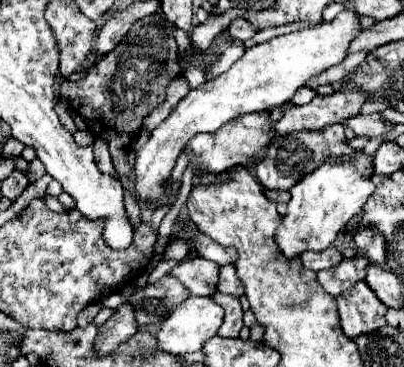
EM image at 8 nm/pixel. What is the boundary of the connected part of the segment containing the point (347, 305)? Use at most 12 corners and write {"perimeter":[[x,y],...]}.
{"perimeter":[[365,281],[337,297],[343,333],[387,325],[387,307]]}

